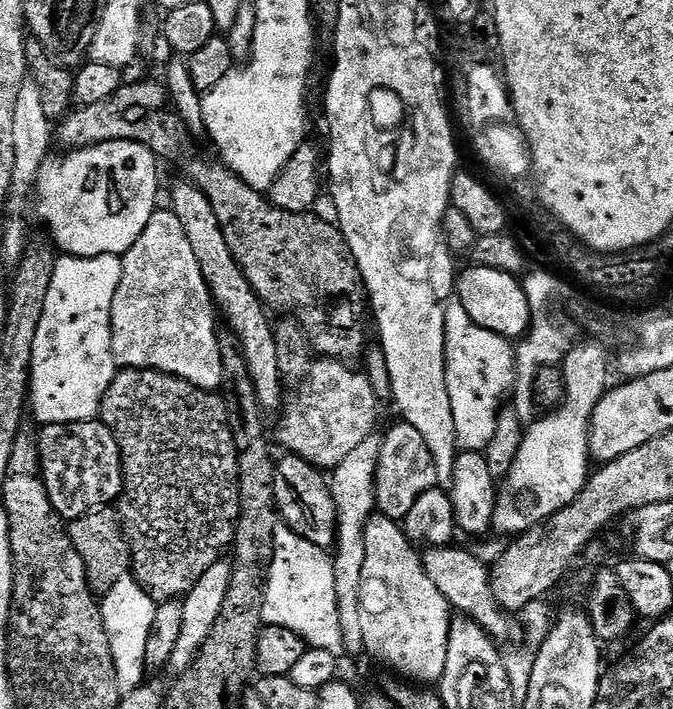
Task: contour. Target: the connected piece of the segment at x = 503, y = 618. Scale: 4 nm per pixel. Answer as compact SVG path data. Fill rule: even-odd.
M445 546L442 548L429 547L424 556L424 572L428 575L430 583L436 587L436 592L448 604L453 604L459 615L467 616L473 620L479 628L484 629L489 636L501 638L512 632L512 624L509 613L500 607L500 603L494 598L492 589L492 577L487 563L483 564L472 552L457 546Z

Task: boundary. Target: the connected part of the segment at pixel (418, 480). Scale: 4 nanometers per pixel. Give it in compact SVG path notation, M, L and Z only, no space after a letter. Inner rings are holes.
M396 422L389 432L383 433L382 450L378 454L378 468L376 470L376 506L381 516L388 516L391 520L403 522L406 514L426 490L437 487L434 458L430 458L430 450L426 442L414 426L403 422Z

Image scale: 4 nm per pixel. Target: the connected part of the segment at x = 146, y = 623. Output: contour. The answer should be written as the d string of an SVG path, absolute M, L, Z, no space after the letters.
M133 578L119 580L114 585L114 590L110 590L102 598L104 625L110 638L121 693L132 692L139 684L145 683L146 669L141 657L146 650L146 638L150 638L150 626L154 622L156 606L157 601L152 600Z

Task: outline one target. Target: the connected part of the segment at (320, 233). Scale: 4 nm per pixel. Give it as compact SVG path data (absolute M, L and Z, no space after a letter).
M144 80L141 84L125 83L103 102L69 111L55 125L54 140L64 150L125 140L146 146L161 161L176 156L184 171L181 173L210 198L210 207L222 226L222 234L226 234L226 246L230 246L230 254L234 254L261 303L271 311L273 308L295 318L308 335L313 353L345 362L359 361L365 355L369 341L364 323L370 320L370 300L356 259L339 227L331 219L316 216L315 211L282 210L274 206L265 193L242 182L242 178L219 159L196 156L197 145L172 107L163 83L155 84L152 80Z

